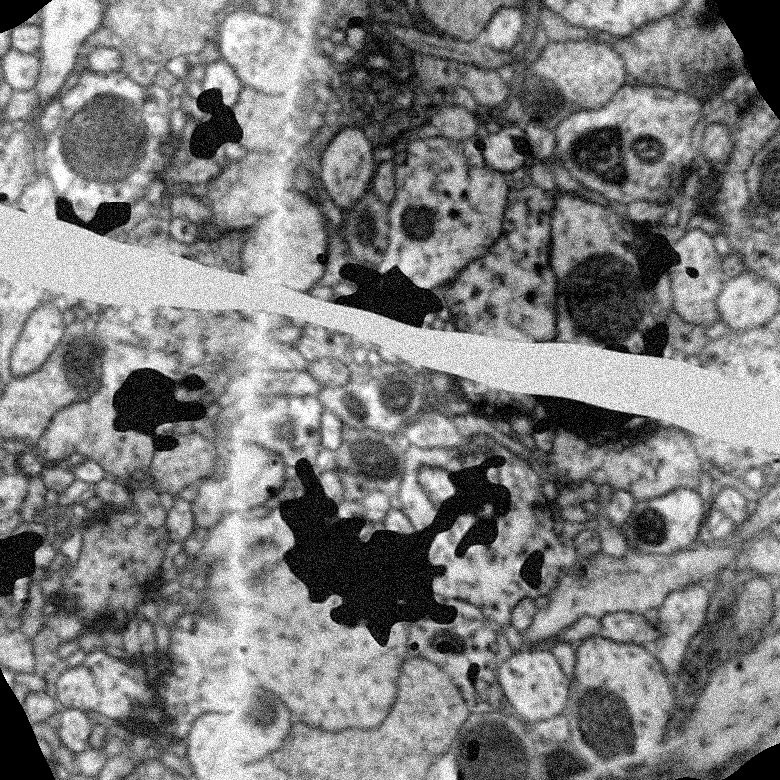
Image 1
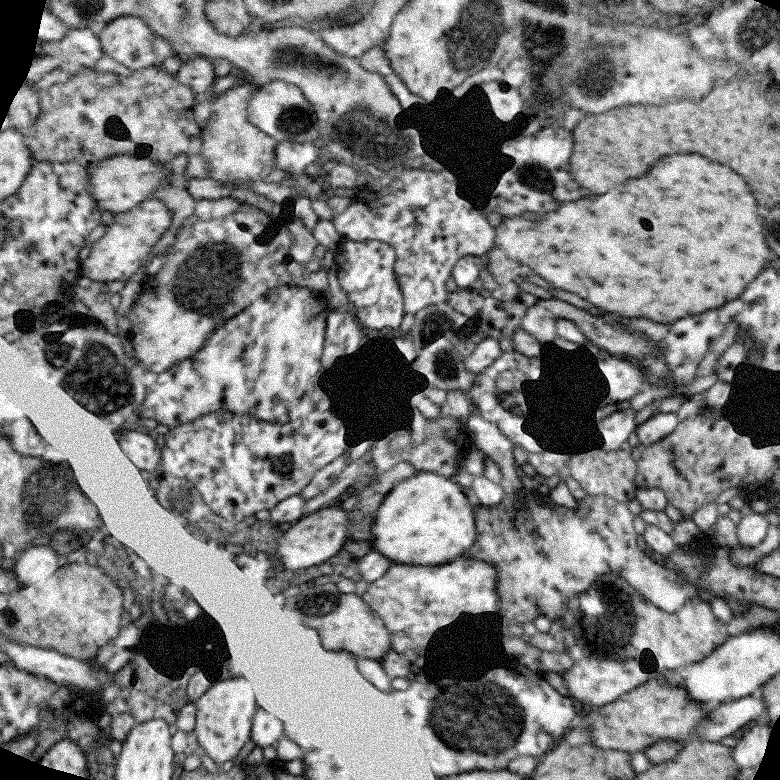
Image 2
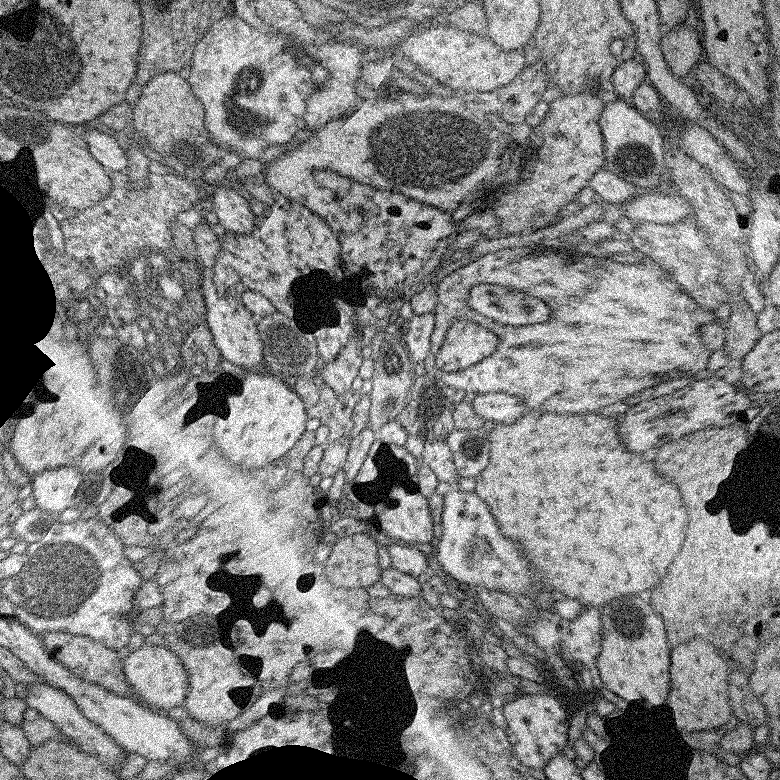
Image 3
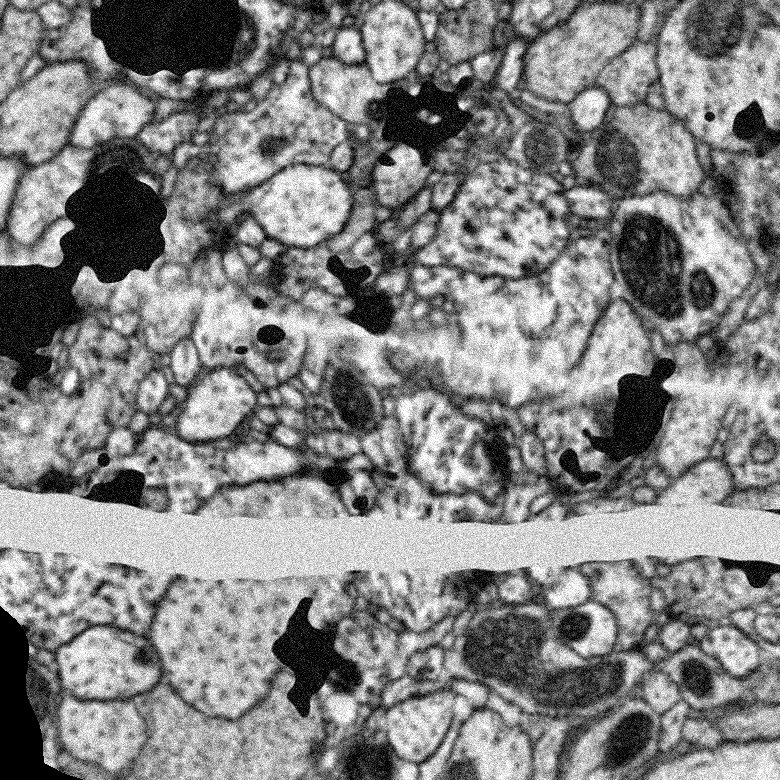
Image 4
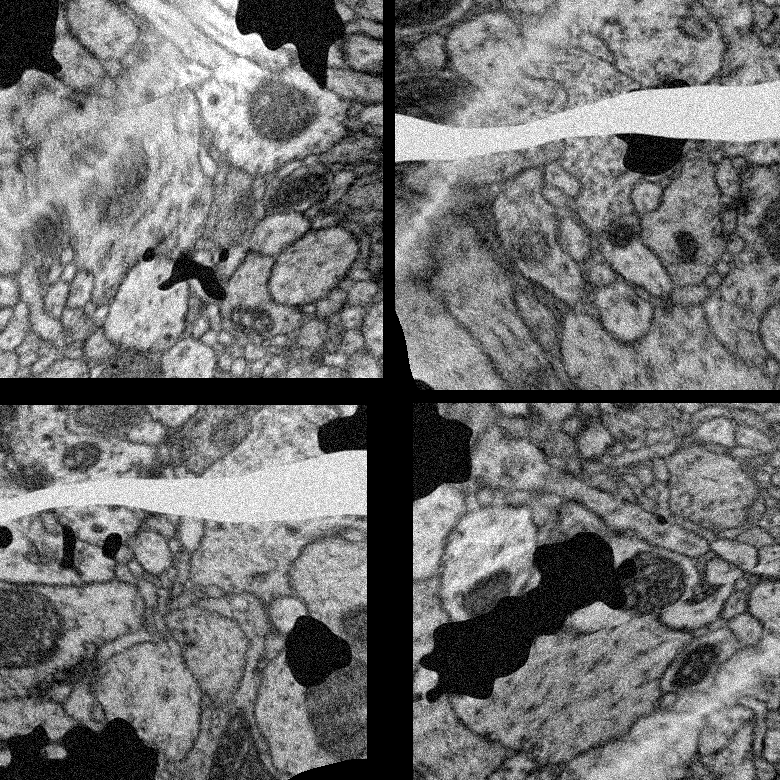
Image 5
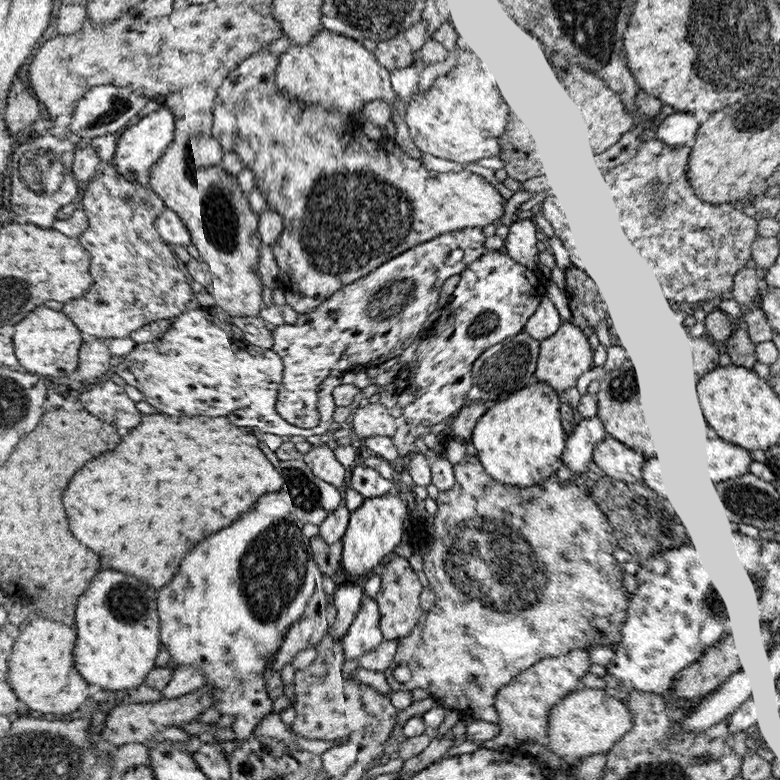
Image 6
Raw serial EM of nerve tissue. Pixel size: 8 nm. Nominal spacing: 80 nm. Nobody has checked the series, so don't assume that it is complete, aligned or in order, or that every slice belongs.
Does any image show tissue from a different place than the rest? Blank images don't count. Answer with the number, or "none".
none

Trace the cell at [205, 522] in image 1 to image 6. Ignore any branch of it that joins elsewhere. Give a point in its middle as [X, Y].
[347, 601]

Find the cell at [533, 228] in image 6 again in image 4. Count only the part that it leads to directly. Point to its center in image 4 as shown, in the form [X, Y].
[589, 201]

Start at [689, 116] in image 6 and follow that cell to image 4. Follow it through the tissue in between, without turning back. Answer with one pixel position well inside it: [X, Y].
[586, 109]

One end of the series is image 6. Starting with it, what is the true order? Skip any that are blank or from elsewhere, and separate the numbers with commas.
6, 5, 3, 1, 2, 4

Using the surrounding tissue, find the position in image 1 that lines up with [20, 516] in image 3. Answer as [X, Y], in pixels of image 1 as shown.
[186, 72]

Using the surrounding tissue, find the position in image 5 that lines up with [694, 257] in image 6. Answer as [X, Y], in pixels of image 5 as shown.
[290, 438]

